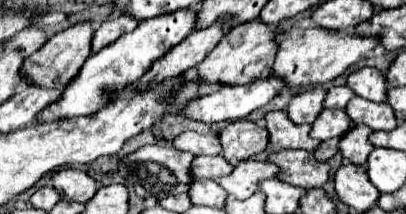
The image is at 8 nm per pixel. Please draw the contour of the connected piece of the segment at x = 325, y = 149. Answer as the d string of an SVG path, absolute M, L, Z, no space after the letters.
M331 138L331 140L321 142L319 148L313 152L315 158L317 160L329 160L329 158L333 158L335 152L337 152L337 142L339 142L339 138Z

